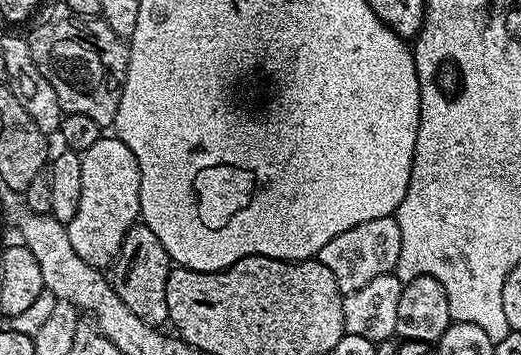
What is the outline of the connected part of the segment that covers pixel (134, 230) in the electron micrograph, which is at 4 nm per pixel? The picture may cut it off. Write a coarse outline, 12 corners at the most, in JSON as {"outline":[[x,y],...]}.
{"outline":[[144,224],[111,267],[124,304],[149,326],[169,322],[169,253]]}

